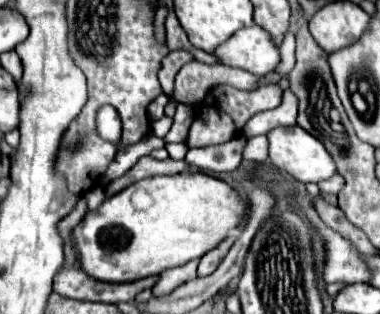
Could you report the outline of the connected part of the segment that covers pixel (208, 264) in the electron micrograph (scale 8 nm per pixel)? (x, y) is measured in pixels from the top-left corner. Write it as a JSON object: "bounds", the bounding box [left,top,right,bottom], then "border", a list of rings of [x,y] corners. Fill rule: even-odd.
{"bounds":[198,234,236,278],"border":[[[230,234],[230,236],[228,236],[226,240],[222,240],[214,250],[210,250],[208,254],[204,254],[204,256],[200,258],[200,266],[198,266],[198,276],[200,276],[200,278],[212,274],[212,272],[218,268],[218,262],[222,262],[222,258],[226,256],[226,252],[228,252],[230,246],[234,244],[234,240],[236,240],[236,236]]]}

